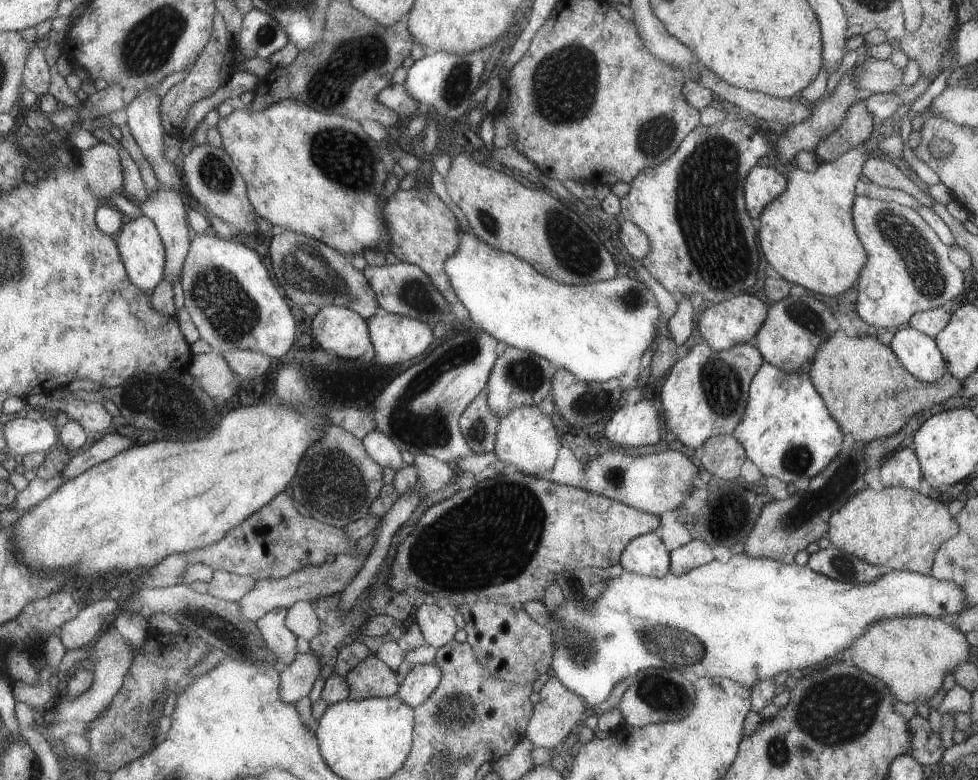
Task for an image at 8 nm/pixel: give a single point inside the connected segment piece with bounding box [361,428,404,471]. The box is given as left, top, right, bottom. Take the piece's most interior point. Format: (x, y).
(379, 446)

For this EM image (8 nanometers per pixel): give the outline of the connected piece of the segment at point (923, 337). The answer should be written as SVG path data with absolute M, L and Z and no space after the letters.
M909 326L895 331L889 348L916 379L932 383L946 372L945 360L934 338Z

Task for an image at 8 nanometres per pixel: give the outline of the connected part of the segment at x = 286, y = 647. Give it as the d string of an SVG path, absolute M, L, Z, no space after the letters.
M275 607L260 616L254 623L260 632L261 638L274 652L275 666L290 665L296 655L296 636L287 630L284 623L286 608Z

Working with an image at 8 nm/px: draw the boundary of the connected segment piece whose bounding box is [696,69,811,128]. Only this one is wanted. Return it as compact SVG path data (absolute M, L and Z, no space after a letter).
M703 69L696 78L696 83L709 89L717 98L737 106L744 114L751 113L763 120L779 122L784 128L805 121L810 117L810 104L799 98L777 98L771 95L731 86L714 72Z

